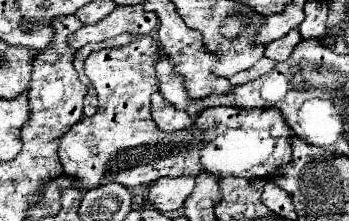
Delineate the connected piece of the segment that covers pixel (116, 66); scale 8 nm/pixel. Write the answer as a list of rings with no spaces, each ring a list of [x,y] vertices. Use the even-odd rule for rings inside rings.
[[[152,35],[136,37],[124,47],[112,47],[92,53],[84,61],[84,73],[98,95],[96,115],[78,121],[62,135],[58,145],[58,157],[66,175],[74,175],[78,181],[78,191],[86,193],[92,187],[116,181],[124,187],[136,187],[142,183],[152,183],[160,177],[196,177],[200,171],[218,177],[270,177],[276,169],[284,167],[292,159],[290,149],[290,127],[286,125],[278,109],[240,109],[240,107],[210,107],[196,117],[190,129],[162,133],[150,115],[150,95],[158,91],[158,77],[154,77],[154,57],[160,57],[160,45]]]

